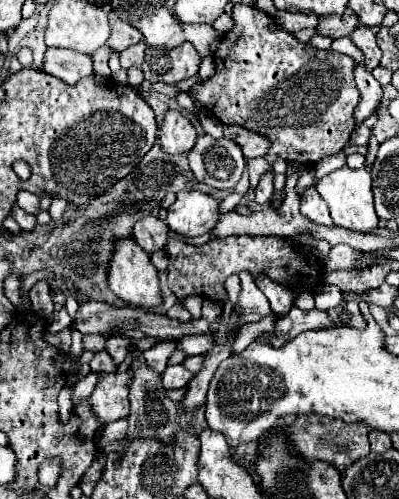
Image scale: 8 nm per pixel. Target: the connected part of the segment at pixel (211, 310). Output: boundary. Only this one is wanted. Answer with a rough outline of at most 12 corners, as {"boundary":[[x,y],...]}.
{"boundary":[[203,301],[201,316],[213,321],[223,313],[223,305],[211,301]]}

